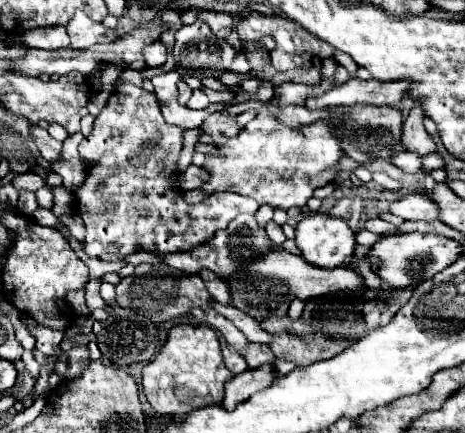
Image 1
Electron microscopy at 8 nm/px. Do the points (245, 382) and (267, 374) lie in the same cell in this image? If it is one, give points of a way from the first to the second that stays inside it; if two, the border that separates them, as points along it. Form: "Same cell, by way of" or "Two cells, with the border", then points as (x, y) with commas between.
Same cell, by way of (257, 384)

